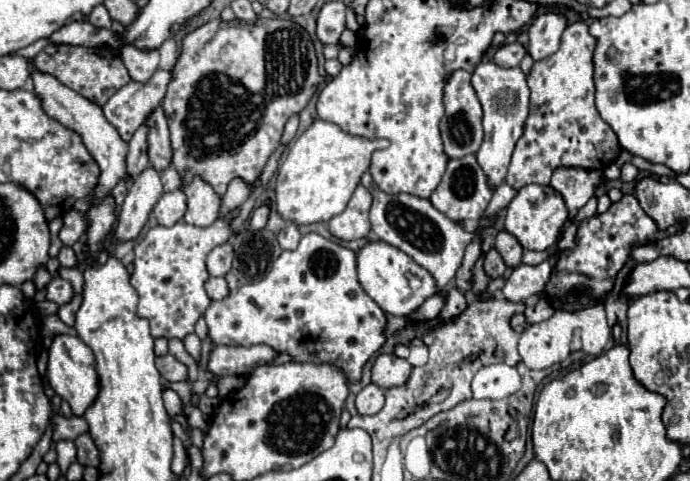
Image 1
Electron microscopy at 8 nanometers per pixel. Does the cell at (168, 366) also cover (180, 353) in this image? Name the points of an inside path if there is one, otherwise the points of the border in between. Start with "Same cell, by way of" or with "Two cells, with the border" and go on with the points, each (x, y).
Two cells, with the border (168, 354), (172, 355), (172, 357), (175, 357), (179, 362), (182, 362), (188, 368), (188, 380)

